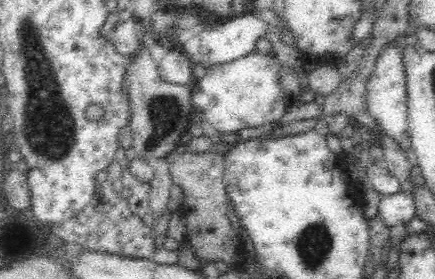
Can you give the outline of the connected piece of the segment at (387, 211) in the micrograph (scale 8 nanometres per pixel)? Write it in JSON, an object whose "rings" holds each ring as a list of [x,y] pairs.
{"rings":[[[402,191],[383,195],[379,201],[378,215],[389,227],[409,222],[416,216],[413,196]]]}

